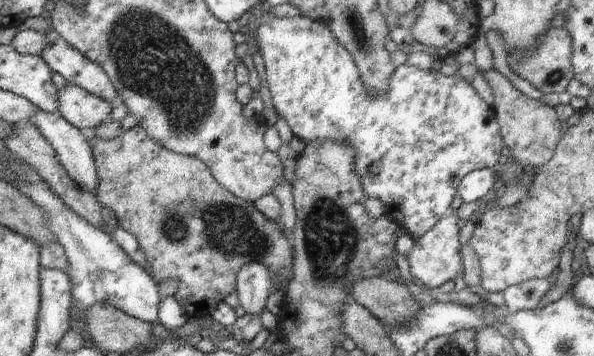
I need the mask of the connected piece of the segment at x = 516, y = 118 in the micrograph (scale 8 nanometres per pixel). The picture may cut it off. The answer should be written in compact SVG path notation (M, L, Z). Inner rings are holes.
M498 70L482 72L488 87L492 90L493 109L504 145L512 151L513 159L524 167L538 169L546 165L556 152L558 143L562 140L565 124L558 120L555 107L549 107L540 100L534 100L520 92Z

